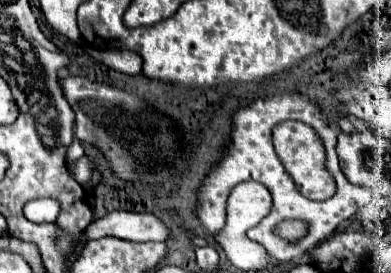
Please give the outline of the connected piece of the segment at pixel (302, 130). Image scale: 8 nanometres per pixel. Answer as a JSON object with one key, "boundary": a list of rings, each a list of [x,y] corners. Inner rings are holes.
{"boundary":[[[281,122],[273,130],[273,146],[275,152],[293,178],[297,190],[309,200],[327,200],[335,194],[335,182],[331,174],[325,170],[325,150],[321,146],[321,138],[315,130],[303,122]]]}

